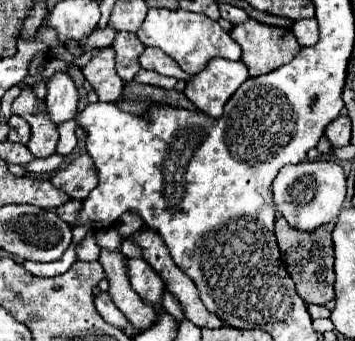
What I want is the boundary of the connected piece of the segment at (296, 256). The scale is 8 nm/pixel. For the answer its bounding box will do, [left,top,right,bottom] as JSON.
[275,217,335,305]

